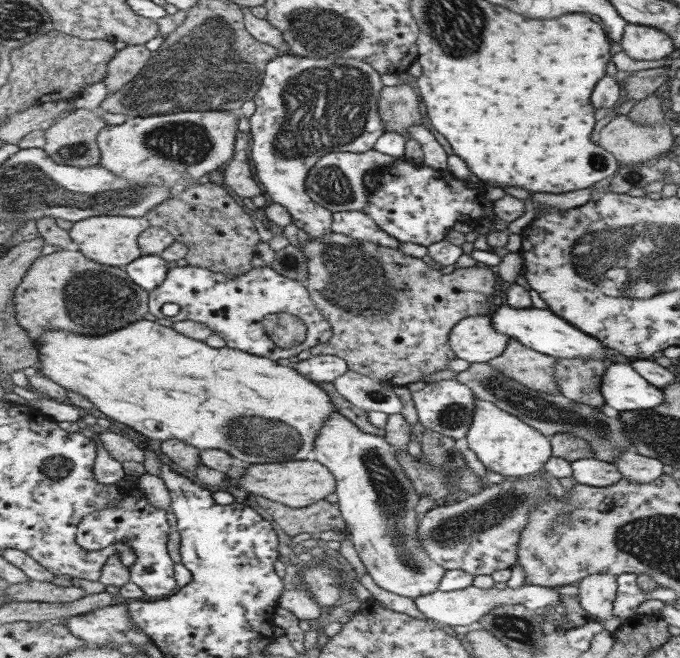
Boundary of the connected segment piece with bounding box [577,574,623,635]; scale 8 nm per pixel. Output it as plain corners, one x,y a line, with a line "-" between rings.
591,574
578,585
581,606
595,619
603,619
603,628
614,635
623,620
613,618
613,599
616,593
616,576

